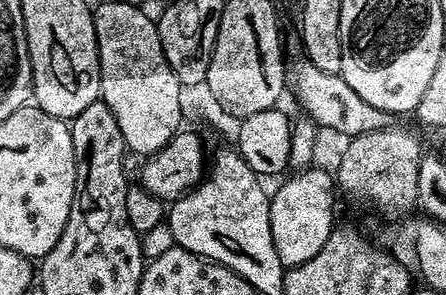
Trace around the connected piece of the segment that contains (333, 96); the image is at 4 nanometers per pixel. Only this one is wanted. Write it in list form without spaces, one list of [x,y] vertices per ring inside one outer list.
[[[298,57],[298,61],[288,62],[287,85],[291,93],[297,96],[298,103],[305,108],[302,109],[304,116],[310,117],[322,130],[330,129],[333,133],[342,133],[342,138],[348,139],[363,135],[367,131],[392,129],[398,124],[398,114],[371,107],[367,99],[359,99],[359,95],[355,95],[355,91],[347,87],[340,73],[319,71],[319,67],[315,67],[315,63],[311,63],[308,57]]]

